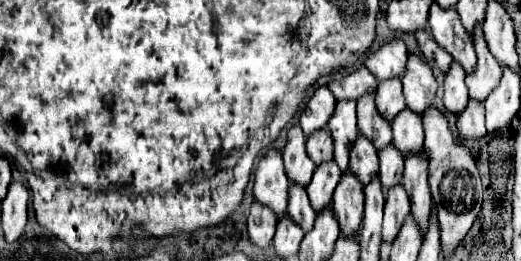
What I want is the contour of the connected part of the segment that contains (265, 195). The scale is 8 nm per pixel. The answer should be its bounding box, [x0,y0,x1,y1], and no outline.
[254,150,288,218]

